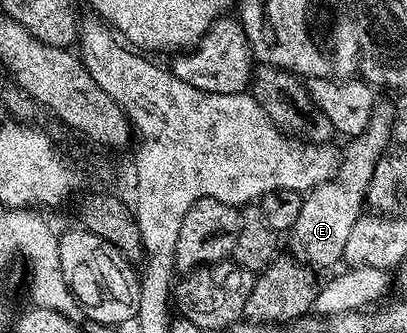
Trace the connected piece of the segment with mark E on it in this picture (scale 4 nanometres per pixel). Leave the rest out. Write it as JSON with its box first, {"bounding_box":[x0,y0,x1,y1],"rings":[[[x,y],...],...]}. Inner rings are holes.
{"bounding_box":[287,112,389,266],"rings":[[[381,112],[374,113],[365,131],[350,142],[353,143],[340,155],[337,173],[329,181],[304,195],[303,208],[299,211],[295,224],[287,232],[288,253],[306,266],[333,266],[344,259],[347,236],[351,236],[355,220],[363,213],[361,205],[365,202],[365,193],[373,186],[373,170],[387,150],[385,145],[389,142],[388,116]]]}

